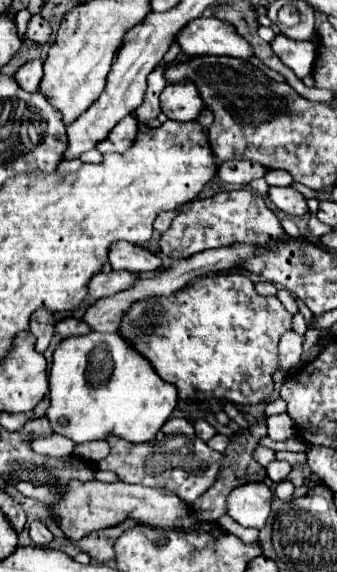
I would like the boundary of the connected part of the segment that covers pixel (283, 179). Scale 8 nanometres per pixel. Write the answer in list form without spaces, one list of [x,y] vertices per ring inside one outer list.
[[[269,170],[267,176],[265,176],[265,182],[269,186],[291,186],[293,178],[283,170]]]

